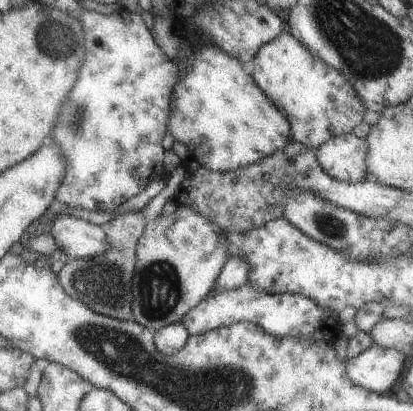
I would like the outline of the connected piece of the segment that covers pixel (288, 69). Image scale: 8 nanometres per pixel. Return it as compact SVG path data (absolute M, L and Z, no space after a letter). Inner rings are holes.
M283 31L262 45L253 60L256 68L251 76L290 122L292 141L316 150L330 138L350 133L362 123L367 107L354 86L335 67L310 53L290 32Z

